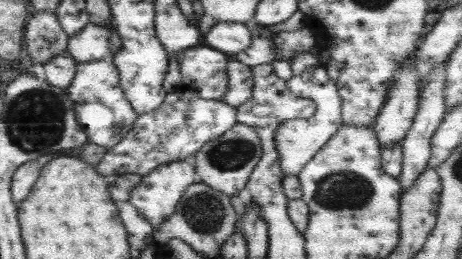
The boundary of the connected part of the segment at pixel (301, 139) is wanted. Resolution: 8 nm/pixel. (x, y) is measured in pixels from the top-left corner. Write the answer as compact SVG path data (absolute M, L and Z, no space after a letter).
M309 51L296 53L289 60L292 75L286 83L286 88L299 98L306 98L315 105L310 118L288 119L278 123L273 132L273 148L277 152L278 162L283 174L297 175L300 169L314 156L315 152L334 134L341 124L342 100L338 95L335 83L328 79L325 66L316 60Z

